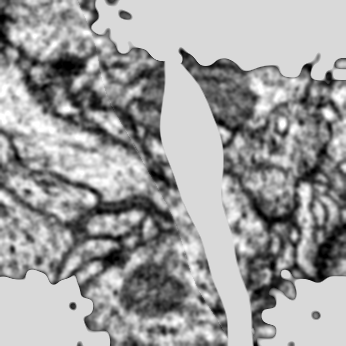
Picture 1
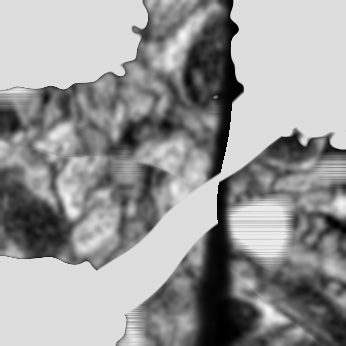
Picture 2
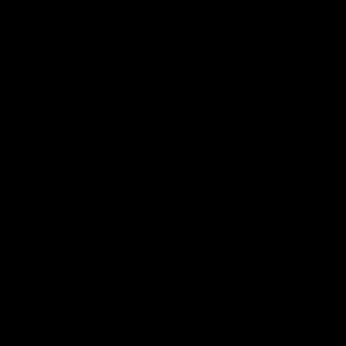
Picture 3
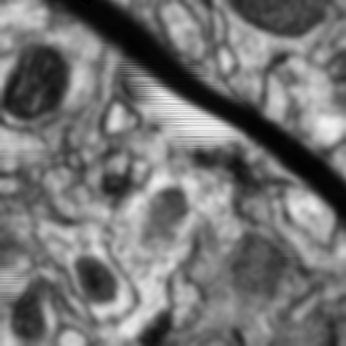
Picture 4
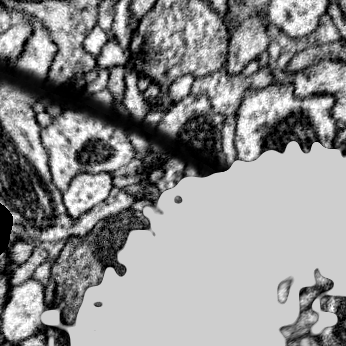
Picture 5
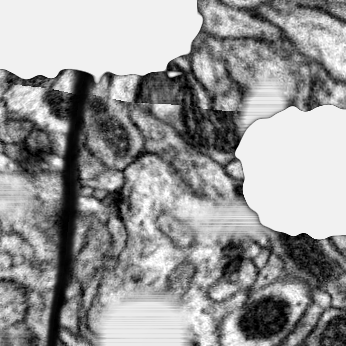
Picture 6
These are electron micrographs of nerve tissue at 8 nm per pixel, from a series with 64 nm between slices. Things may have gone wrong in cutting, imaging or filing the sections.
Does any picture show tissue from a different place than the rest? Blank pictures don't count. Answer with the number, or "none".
1

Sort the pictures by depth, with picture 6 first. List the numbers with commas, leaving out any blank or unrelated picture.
6, 2, 4, 5

